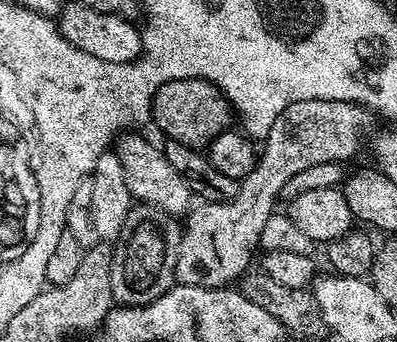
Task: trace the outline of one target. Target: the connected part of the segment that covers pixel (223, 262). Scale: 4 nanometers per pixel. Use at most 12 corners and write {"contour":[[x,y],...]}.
{"contour":[[361,105],[284,109],[229,202],[185,216],[174,278],[247,274],[288,177],[345,164],[374,127]]}

